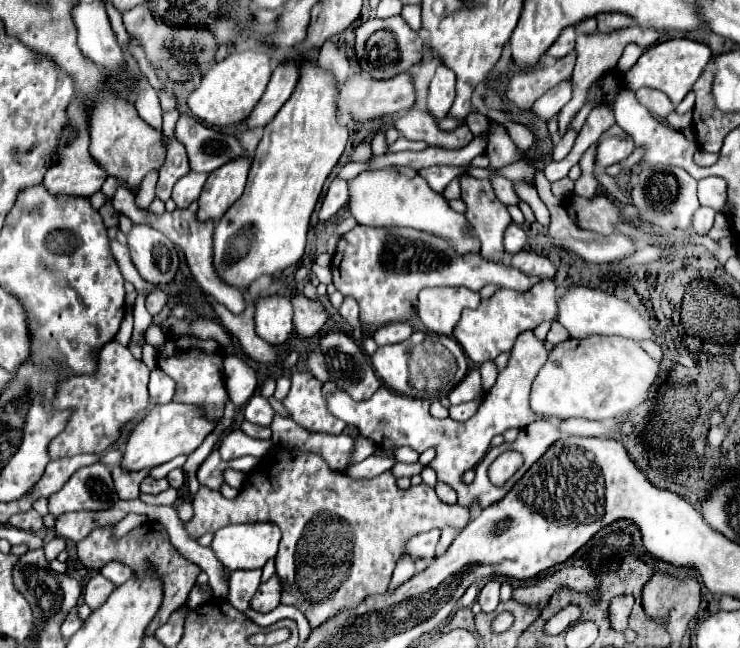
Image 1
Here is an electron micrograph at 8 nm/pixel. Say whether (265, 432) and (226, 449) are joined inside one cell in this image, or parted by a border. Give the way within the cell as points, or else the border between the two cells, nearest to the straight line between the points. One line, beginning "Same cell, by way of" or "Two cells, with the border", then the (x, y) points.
Two cells, with the border (239, 429), (244, 430), (244, 432), (247, 435), (249, 435), (249, 437), (264, 440), (272, 440)

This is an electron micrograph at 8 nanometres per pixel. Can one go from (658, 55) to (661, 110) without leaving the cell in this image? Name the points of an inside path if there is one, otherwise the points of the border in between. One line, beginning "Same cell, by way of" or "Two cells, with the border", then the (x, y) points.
Two cells, with the border (635, 92), (641, 87), (658, 89), (669, 97), (675, 107)

